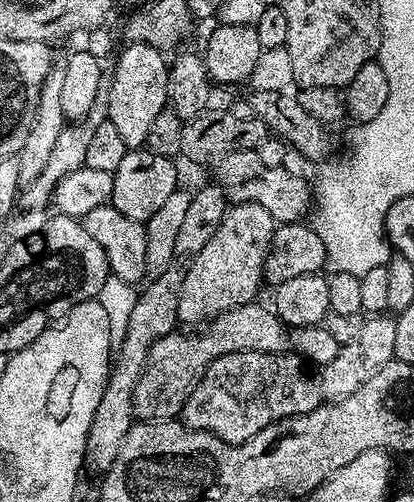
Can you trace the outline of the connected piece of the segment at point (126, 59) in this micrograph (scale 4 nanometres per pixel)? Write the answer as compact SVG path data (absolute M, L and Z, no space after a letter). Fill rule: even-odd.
M130 42L118 54L114 62L114 75L110 78L110 95L106 98L108 120L116 124L116 132L120 132L124 144L128 148L146 146L148 128L152 128L152 120L164 109L167 109L166 76L168 62L163 51L152 48L148 44Z

